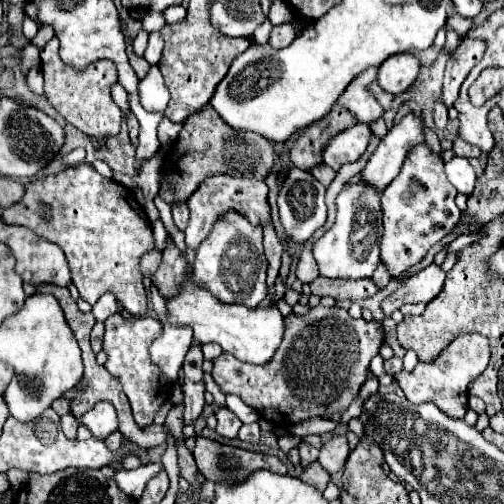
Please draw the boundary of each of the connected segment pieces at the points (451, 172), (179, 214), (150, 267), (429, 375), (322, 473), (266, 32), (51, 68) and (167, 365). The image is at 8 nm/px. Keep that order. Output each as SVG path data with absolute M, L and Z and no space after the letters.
M455 156L453 160L445 162L445 174L447 174L449 182L457 188L457 192L461 192L461 194L471 194L473 192L475 172L473 172L473 166L469 164L467 158Z
M181 202L179 206L171 206L173 210L173 222L179 230L185 230L187 228L187 222L189 222L189 210L187 210L187 204Z
M153 250L153 252L149 252L147 256L143 256L143 260L141 260L141 272L143 274L153 274L157 268L159 268L159 262L161 262L161 254L159 254L159 250Z
M461 334L453 340L437 360L433 362L418 361L417 368L409 372L397 374L397 382L403 388L405 396L419 404L419 402L433 402L443 410L443 414L459 420L465 416L467 408L467 386L473 378L477 378L489 362L489 344L481 334Z
M313 462L309 468L305 468L299 478L301 478L305 484L315 486L317 490L325 490L325 486L327 486L329 480L331 480L331 476L327 474L327 470L323 470L323 466L319 466L319 462Z
M268 18L257 28L253 35L253 42L257 44L264 44L268 42L273 25Z
M56 36L41 50L41 72L45 76L45 96L51 102L51 106L75 128L79 128L83 134L107 140L109 136L119 134L117 120L117 104L111 100L111 84L117 82L117 70L115 64L107 59L98 60L89 66L87 70L71 70L71 66L63 63L59 56L60 43Z
M167 320L163 322L163 336L151 344L149 352L153 362L165 372L169 380L173 382L177 380L191 342L193 342L191 328L187 326L175 328L175 326L169 326Z

